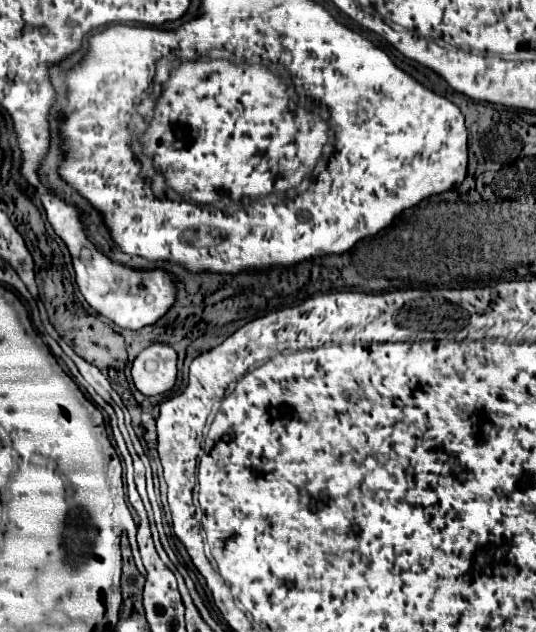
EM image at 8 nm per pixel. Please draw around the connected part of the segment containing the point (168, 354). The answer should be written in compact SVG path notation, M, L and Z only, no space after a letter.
M150 345L132 363L132 379L142 395L162 395L176 383L176 351L170 345Z

